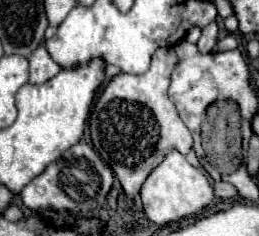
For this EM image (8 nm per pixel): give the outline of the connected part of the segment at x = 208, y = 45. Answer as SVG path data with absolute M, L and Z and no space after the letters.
M211 22L209 26L205 26L203 34L199 38L199 44L197 44L199 50L201 52L211 52L215 48L215 44L217 44L217 36L219 36L219 30L217 30L215 22Z

